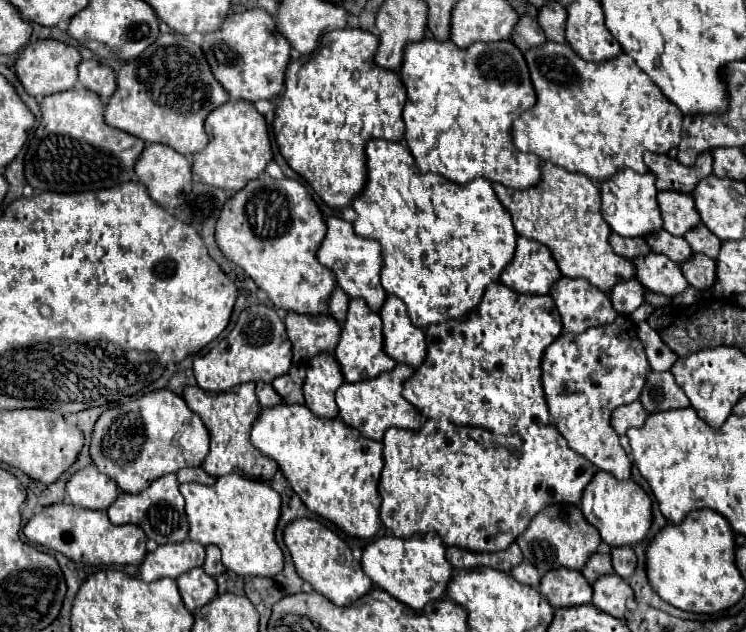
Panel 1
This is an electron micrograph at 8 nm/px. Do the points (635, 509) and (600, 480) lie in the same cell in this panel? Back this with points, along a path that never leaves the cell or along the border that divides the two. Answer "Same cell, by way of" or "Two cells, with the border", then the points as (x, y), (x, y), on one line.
Same cell, by way of (629, 519), (602, 513)

